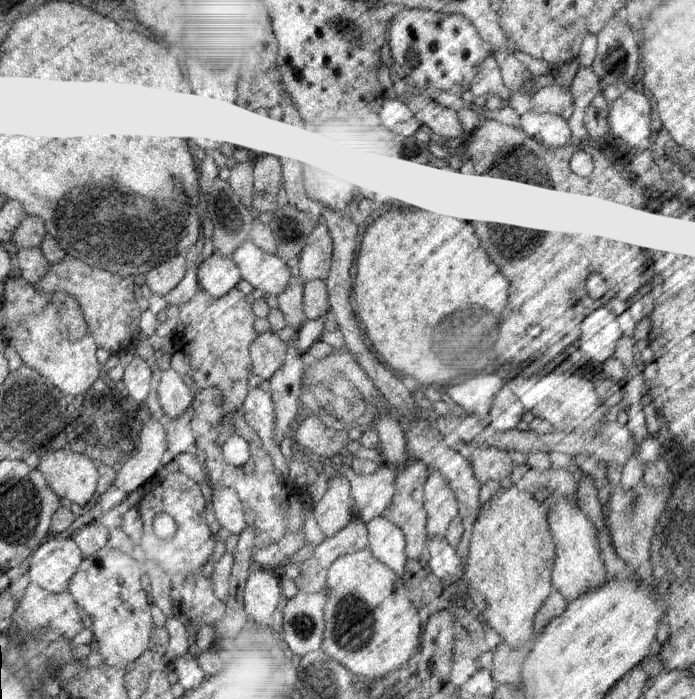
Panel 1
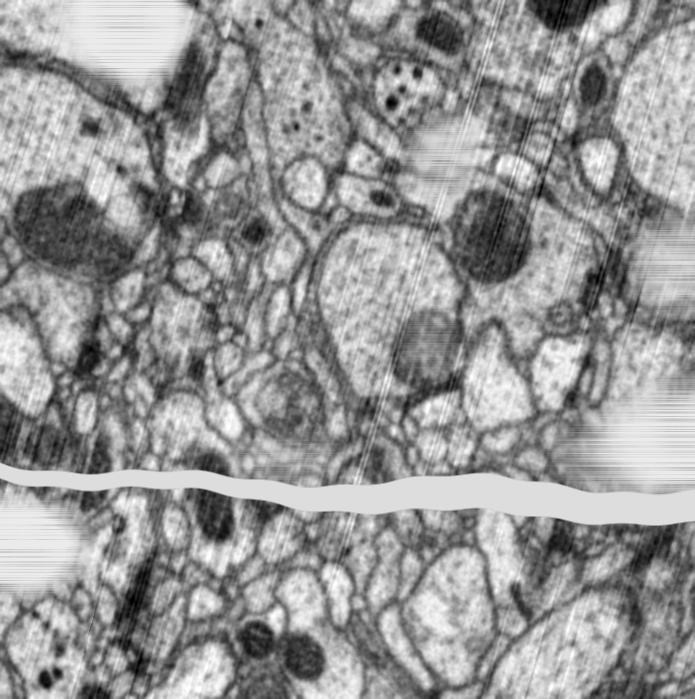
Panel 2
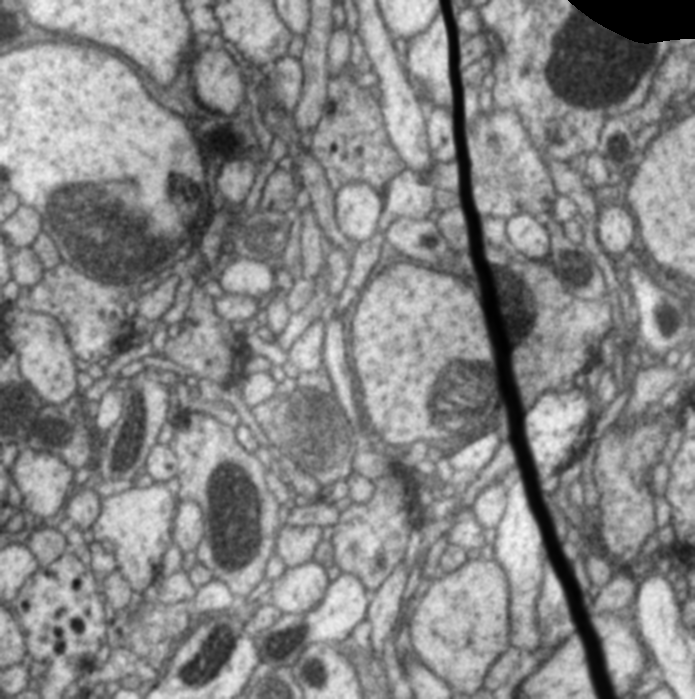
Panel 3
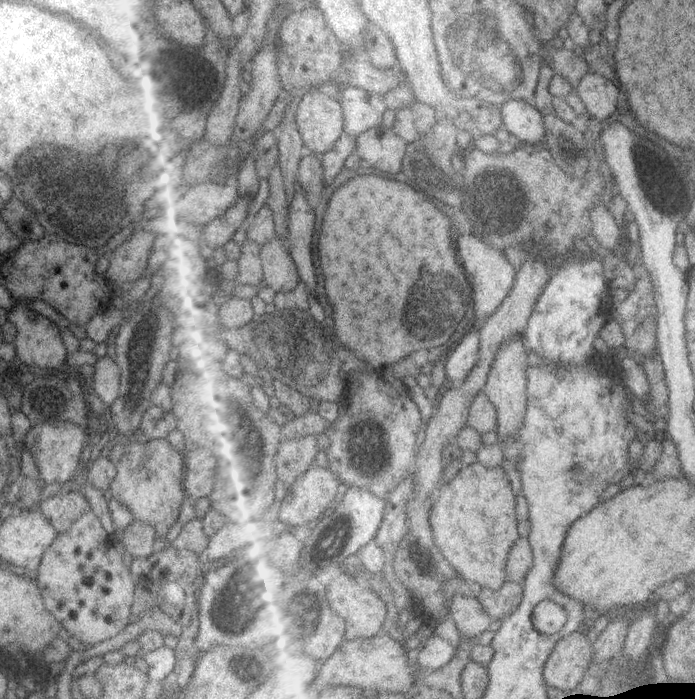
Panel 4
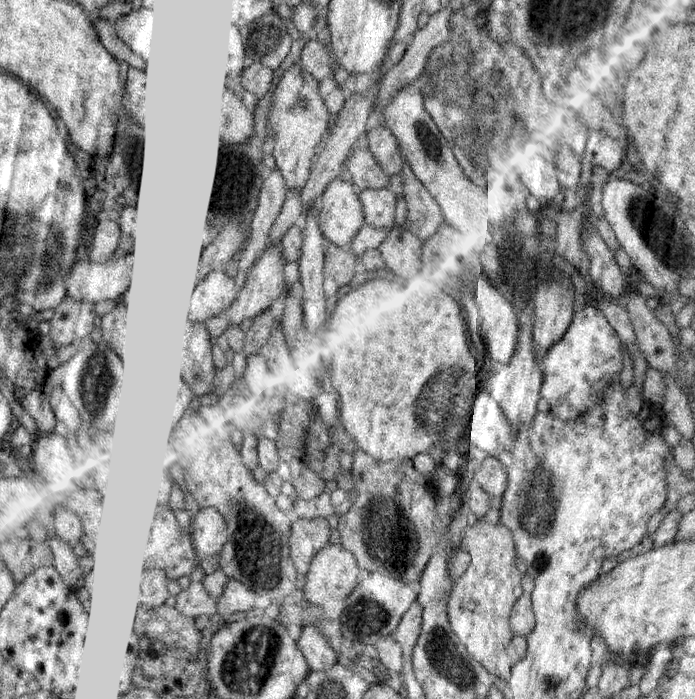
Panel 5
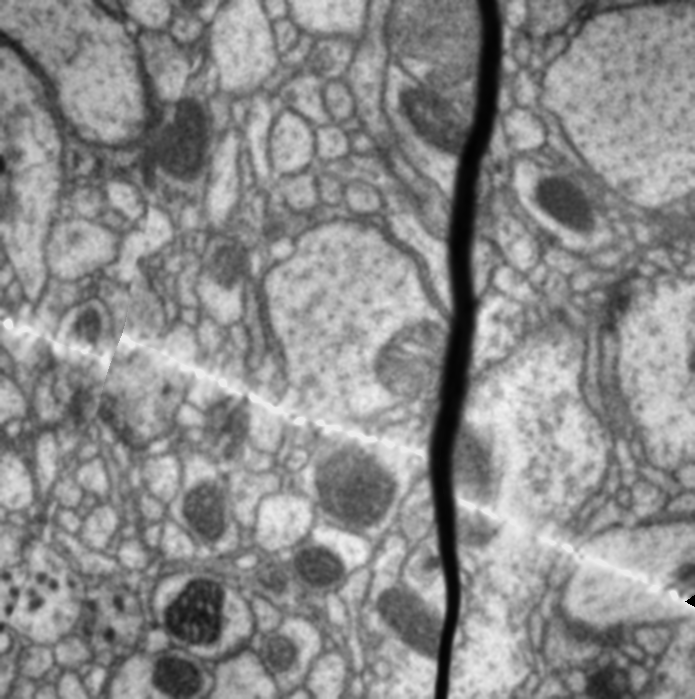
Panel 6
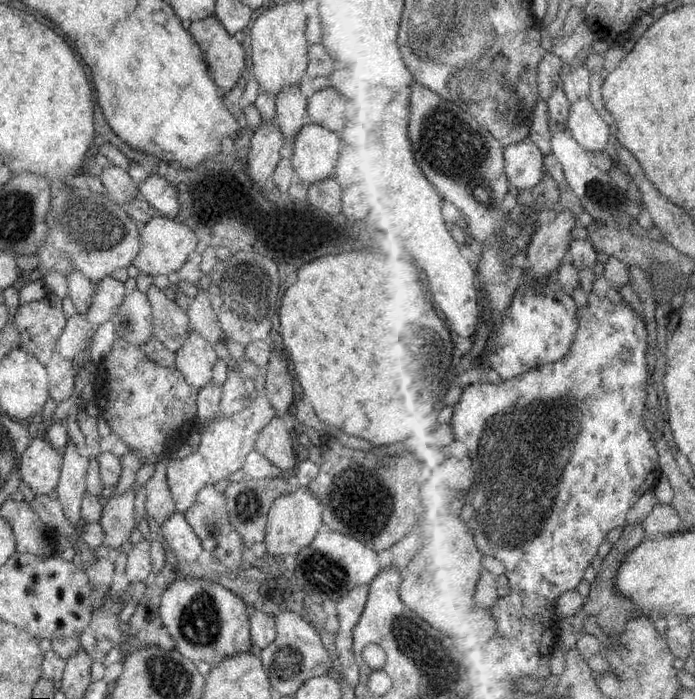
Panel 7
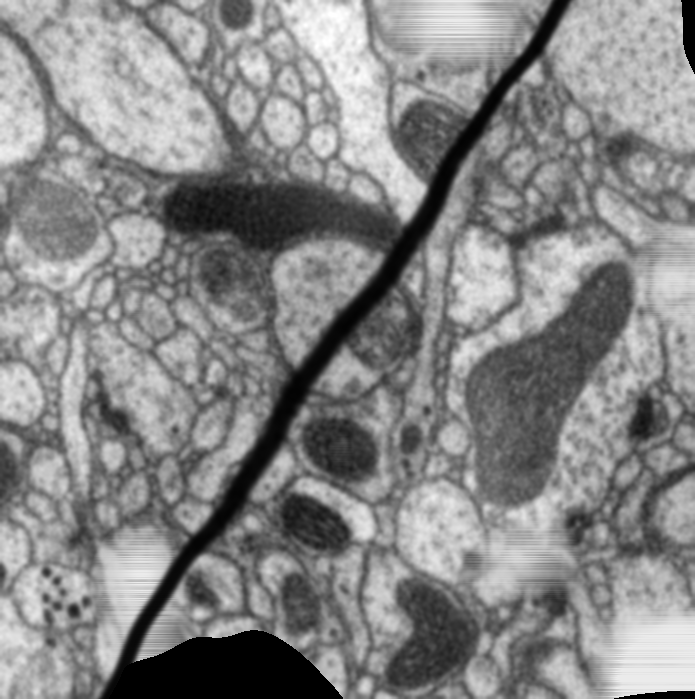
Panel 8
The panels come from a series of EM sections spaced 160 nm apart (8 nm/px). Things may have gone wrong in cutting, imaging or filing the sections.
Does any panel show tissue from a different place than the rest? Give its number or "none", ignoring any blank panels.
none

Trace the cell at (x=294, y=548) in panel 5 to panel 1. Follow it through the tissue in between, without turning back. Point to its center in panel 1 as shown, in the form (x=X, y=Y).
(x=338, y=509)

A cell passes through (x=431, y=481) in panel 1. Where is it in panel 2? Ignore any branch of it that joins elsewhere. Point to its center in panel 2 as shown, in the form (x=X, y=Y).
(x=384, y=585)

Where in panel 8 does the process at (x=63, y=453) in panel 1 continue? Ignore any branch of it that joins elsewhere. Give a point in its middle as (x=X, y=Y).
(x=47, y=473)

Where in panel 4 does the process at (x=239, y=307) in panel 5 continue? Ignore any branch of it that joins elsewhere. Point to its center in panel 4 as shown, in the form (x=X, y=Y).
(x=218, y=233)

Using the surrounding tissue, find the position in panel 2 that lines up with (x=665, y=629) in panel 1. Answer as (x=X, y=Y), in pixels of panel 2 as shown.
(x=607, y=663)

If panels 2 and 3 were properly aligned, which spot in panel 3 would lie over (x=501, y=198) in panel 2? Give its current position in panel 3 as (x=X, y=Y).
(x=507, y=266)

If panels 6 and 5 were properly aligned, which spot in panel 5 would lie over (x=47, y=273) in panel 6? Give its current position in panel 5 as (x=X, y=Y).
(x=53, y=304)

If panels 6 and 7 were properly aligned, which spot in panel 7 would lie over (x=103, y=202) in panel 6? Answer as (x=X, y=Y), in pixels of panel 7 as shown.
(x=145, y=194)

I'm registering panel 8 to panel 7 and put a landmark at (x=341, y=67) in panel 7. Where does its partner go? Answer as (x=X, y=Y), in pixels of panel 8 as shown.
(x=300, y=44)

